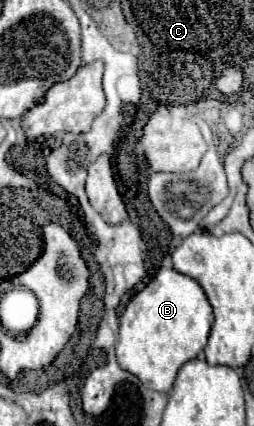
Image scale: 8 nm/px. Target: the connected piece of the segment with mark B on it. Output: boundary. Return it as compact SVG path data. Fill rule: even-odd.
M160 268L158 274L150 280L150 284L128 302L128 306L124 308L120 316L120 332L118 332L118 344L116 344L118 364L126 372L138 376L146 388L156 392L170 392L180 366L202 354L208 342L208 330L212 328L212 322L214 322L212 306L204 290L200 288L200 284L176 272L174 268Z

